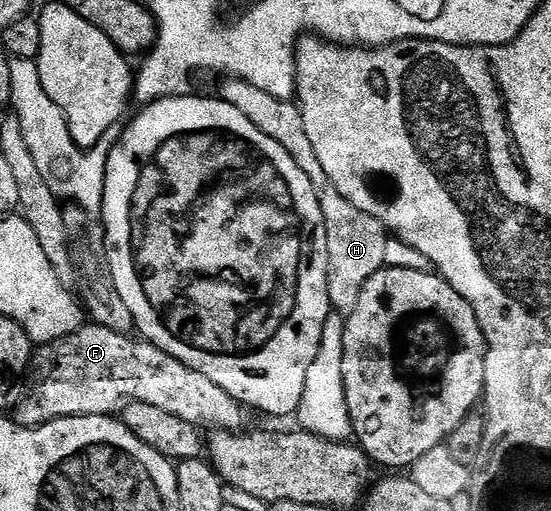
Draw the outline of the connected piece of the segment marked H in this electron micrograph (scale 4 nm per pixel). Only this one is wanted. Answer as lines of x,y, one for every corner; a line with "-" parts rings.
228,78
226,84
226,92
222,96
224,101
229,102
234,108
238,108
238,112
242,112
242,116
246,116
246,120
250,120
250,124
254,124
254,128
258,128
258,132
266,132
266,136
270,136
270,140
278,140
278,144
282,144
282,148
286,148
286,152
290,152
290,156
294,156
294,164
298,164
298,168
302,168
302,172
306,172
306,176
310,176
310,184
314,184
326,224
328,295
335,313
345,316
351,314
352,309
358,304
358,296
362,292
366,280
370,280
370,276
385,269
384,261
386,260
386,244
390,237
389,231
385,230
384,225
377,218
370,216
362,208
356,208
354,204
350,204
350,200
346,200
346,196
342,196
338,192
338,188
334,188
334,184
330,184
326,172
322,172
322,164
318,164
318,155
314,152
314,144
310,144
310,136
306,134
306,124
302,120
302,112
295,101
270,96
268,92
262,92
262,88
254,88
252,84
242,81
241,78

